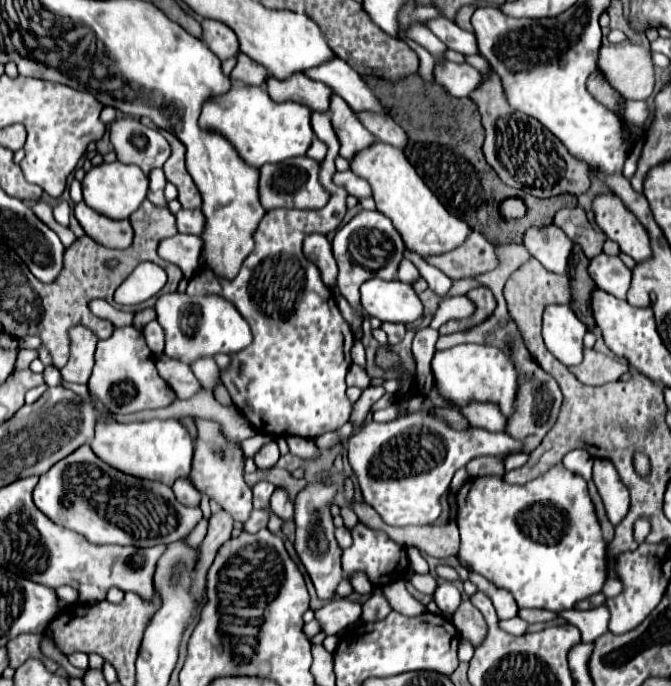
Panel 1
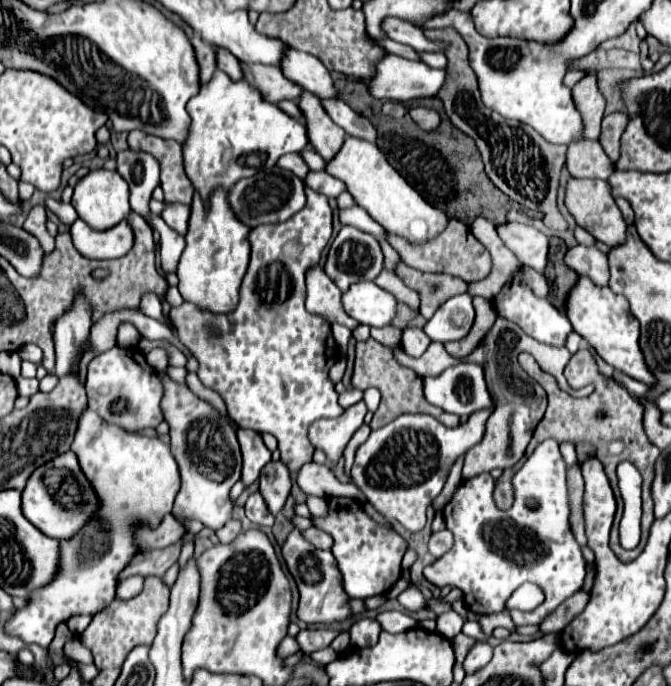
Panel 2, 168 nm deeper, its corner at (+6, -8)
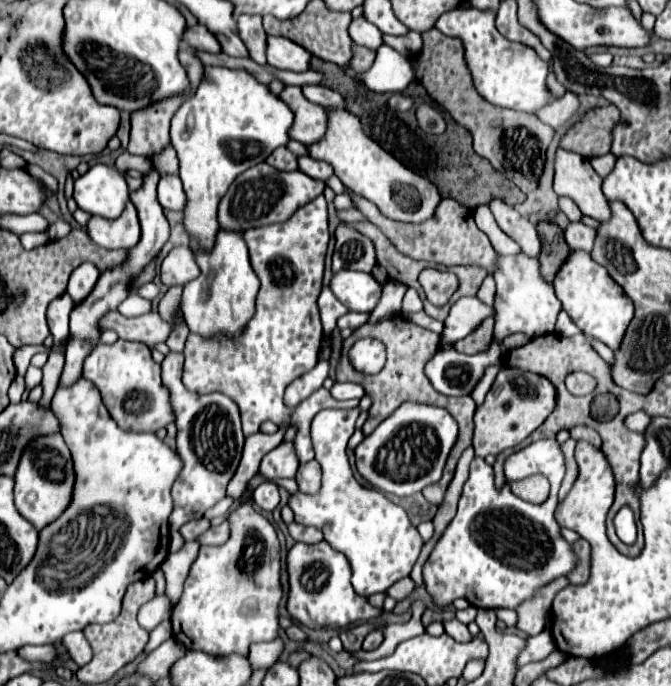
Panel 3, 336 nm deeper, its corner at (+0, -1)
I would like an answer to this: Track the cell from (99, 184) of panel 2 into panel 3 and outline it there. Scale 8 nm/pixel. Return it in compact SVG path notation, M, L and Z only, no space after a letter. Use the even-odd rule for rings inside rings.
M96 163L74 183L74 199L80 209L104 219L118 219L130 201L124 173L116 167Z

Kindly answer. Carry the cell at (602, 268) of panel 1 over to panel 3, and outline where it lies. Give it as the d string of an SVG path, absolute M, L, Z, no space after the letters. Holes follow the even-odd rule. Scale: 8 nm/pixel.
M570 223L566 229L566 243L572 251L580 249L586 253L592 253L594 249L594 241L596 241L596 231L586 227L584 223Z

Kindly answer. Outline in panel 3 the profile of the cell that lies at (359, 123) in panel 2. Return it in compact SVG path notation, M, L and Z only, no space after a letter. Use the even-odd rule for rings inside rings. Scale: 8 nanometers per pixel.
M306 85L302 91L304 91L306 99L310 99L312 103L318 103L326 109L344 109L346 111L344 97L324 85Z

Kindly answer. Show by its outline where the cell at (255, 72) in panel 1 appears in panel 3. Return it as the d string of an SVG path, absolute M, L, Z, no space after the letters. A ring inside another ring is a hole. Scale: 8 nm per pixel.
M196 25L196 27L188 27L184 33L184 41L186 43L194 43L194 47L198 47L200 51L208 51L208 53L222 53L222 45L216 39L216 35L212 35L204 25Z

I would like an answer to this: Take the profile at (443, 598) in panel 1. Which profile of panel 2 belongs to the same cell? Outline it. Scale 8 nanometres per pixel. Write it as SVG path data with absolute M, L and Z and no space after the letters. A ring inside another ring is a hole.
M452 610L452 612L446 612L446 614L438 616L438 620L436 620L436 632L440 636L452 640L462 630L462 624L464 624L464 620Z

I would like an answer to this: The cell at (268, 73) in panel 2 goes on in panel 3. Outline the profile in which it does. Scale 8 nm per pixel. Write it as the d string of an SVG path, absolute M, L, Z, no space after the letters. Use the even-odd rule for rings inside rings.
M218 35L220 43L222 43L222 51L230 57L250 57L244 41L238 35Z

